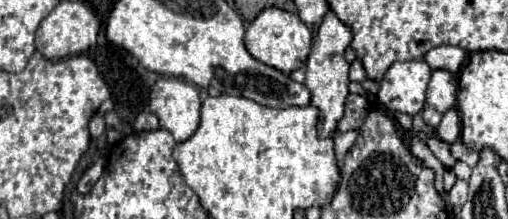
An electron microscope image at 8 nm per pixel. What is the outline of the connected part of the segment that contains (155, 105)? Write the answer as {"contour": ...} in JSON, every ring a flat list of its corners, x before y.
{"contour":[[159,78,149,94,149,108,157,114,161,128,169,130,177,142,187,140,199,126,202,100,199,90,181,78]]}

